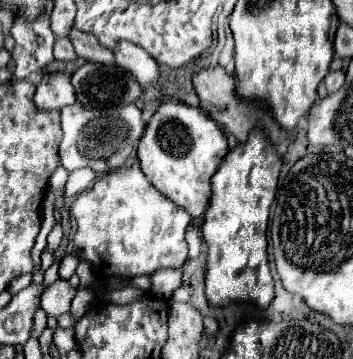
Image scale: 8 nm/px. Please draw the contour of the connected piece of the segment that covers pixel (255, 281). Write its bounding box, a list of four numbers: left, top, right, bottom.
[203,130,281,308]

